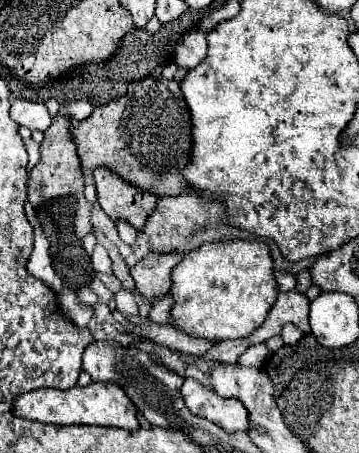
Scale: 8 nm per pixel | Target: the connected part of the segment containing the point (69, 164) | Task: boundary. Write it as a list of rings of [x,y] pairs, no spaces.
[[[58,114],[56,122],[44,132],[46,140],[40,146],[40,162],[32,168],[30,178],[26,182],[28,186],[28,202],[32,206],[40,206],[42,202],[62,196],[62,194],[78,194],[84,190],[84,174],[80,168],[80,158],[76,154],[76,142],[70,134],[72,120]]]

